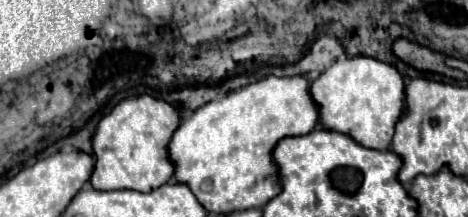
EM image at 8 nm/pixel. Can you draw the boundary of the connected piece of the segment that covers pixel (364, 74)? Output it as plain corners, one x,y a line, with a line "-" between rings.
346,56
326,68
310,86
310,94
320,106
320,122
328,130
352,136
358,144
388,150
394,126
406,110
406,86
396,66
370,56

